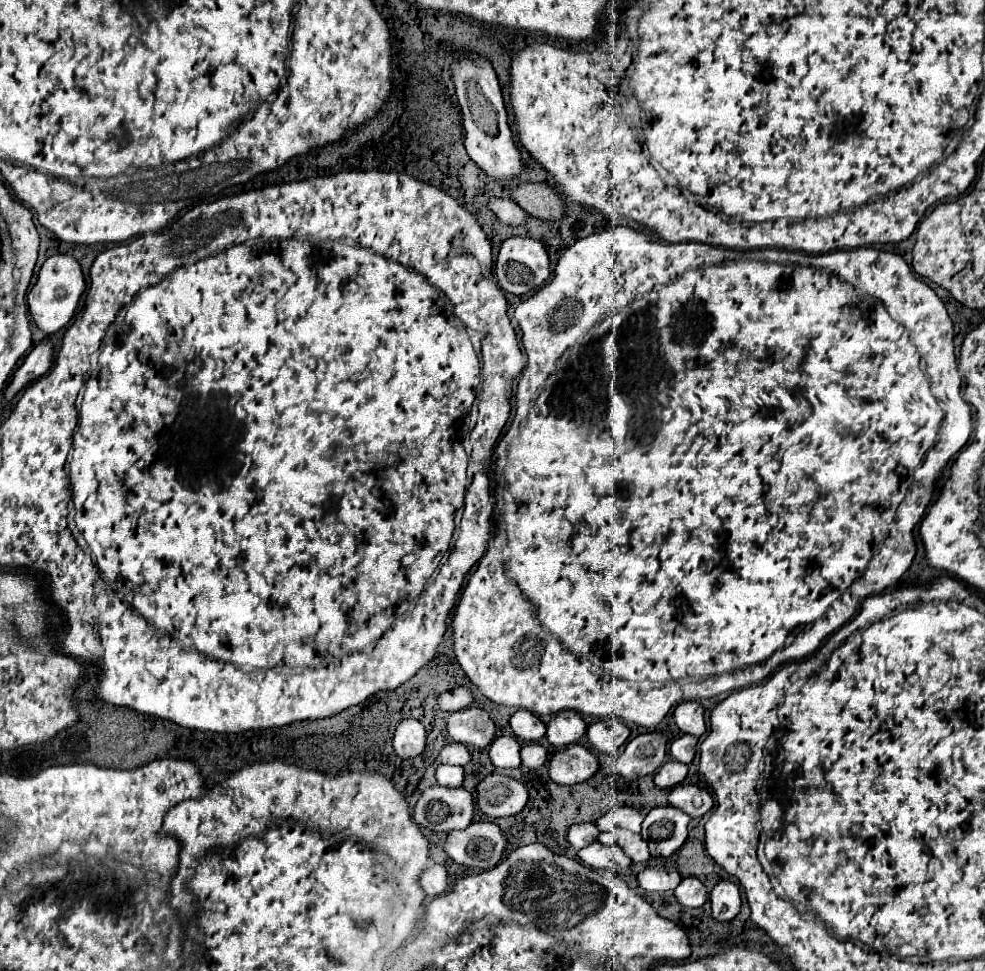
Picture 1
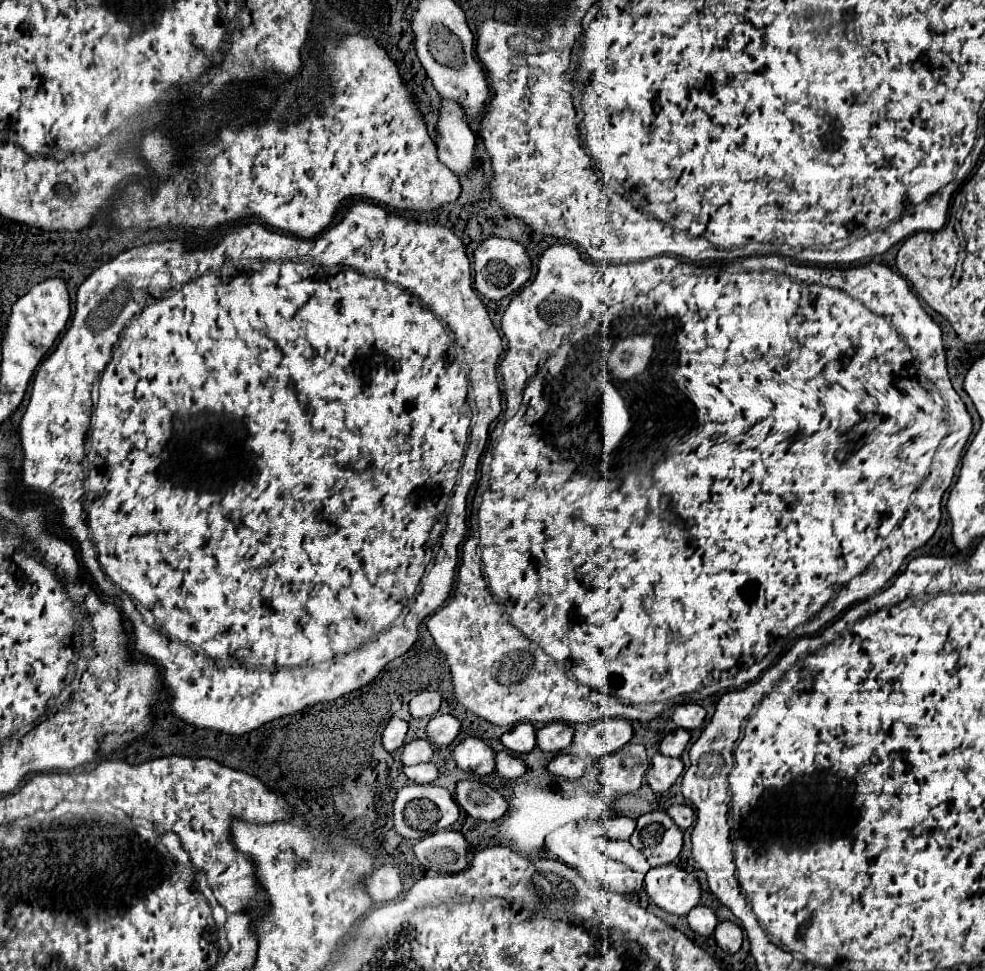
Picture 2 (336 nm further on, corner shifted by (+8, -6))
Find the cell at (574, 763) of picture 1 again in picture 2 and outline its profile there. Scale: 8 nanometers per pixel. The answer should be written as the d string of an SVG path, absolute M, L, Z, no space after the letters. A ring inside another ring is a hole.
M559 754L555 756L551 762L549 762L549 772L555 774L555 776L563 776L563 778L569 778L569 780L577 780L583 776L585 772L585 766L583 766L583 760L573 756L573 754Z

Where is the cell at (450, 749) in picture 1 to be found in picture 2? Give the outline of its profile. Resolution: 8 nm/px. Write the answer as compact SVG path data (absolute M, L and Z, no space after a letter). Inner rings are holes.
M413 740L409 744L405 744L401 760L405 766L413 766L413 764L423 764L423 762L431 762L433 760L433 744L429 740Z

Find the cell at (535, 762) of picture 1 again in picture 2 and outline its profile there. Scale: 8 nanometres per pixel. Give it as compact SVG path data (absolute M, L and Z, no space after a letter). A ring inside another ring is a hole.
M507 750L499 752L499 754L495 756L495 762L497 762L495 770L497 770L497 774L503 776L503 778L519 778L519 776L523 776L523 774L527 772L525 762L519 760L517 756L513 756L513 754L507 752Z

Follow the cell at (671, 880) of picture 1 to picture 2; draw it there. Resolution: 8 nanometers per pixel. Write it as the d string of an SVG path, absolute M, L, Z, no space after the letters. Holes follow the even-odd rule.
M675 864L651 868L645 876L645 892L661 910L677 916L687 916L701 896L695 874Z

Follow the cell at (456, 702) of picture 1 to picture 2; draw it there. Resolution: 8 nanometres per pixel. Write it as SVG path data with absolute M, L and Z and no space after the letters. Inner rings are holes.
M421 692L409 702L409 710L415 718L433 716L441 706L441 696L437 692Z

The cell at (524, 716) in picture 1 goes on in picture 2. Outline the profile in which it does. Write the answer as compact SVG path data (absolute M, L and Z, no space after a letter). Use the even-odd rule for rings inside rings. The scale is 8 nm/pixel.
M529 722L517 724L513 730L505 732L501 736L501 742L505 744L507 750L515 754L525 754L535 748L535 728Z

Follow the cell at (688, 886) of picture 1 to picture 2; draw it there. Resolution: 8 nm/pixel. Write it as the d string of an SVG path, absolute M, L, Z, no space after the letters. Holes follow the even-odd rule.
M697 906L693 908L689 914L687 914L687 920L689 920L689 926L701 934L701 936L711 936L713 930L715 930L715 924L717 924L717 918L715 914L707 908L707 906Z

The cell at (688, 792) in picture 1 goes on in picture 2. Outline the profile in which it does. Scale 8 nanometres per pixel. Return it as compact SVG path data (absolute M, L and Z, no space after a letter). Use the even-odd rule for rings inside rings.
M675 804L675 806L667 808L667 814L673 818L673 822L681 830L685 830L685 828L689 828L693 824L693 808L687 806L687 804Z

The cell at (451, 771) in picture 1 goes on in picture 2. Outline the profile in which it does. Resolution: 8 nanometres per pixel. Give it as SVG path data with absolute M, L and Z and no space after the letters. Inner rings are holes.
M417 764L417 766L405 766L405 776L415 784L433 784L439 778L439 768L435 764Z

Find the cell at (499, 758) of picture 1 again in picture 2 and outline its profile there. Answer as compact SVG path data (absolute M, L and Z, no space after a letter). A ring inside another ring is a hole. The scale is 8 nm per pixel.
M467 738L453 750L453 760L465 772L487 776L495 770L495 750L481 738Z

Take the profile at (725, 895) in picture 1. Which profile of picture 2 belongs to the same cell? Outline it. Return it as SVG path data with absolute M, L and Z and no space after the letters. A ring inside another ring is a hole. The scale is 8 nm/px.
M723 920L723 922L717 924L713 936L715 936L717 944L719 944L725 952L733 954L733 952L737 952L737 950L741 948L743 930L741 930L735 922L731 922L731 920Z

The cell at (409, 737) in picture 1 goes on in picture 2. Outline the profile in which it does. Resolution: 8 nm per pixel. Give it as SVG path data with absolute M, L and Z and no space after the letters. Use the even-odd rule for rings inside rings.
M391 718L387 728L383 730L383 748L387 752L395 752L405 744L405 734L407 734L407 722L401 718Z

